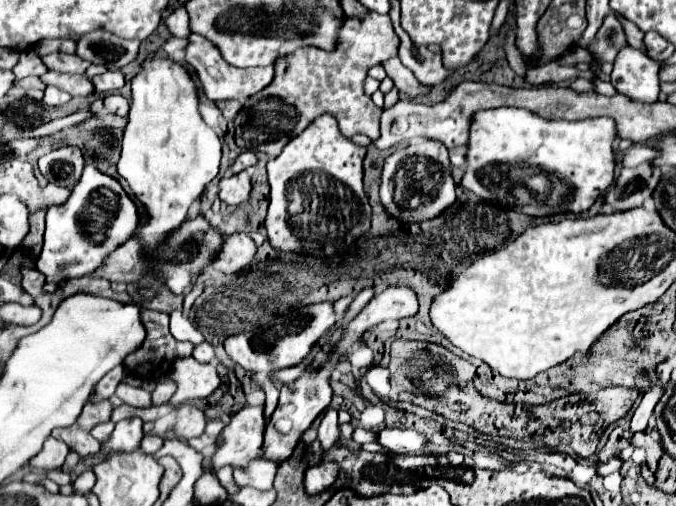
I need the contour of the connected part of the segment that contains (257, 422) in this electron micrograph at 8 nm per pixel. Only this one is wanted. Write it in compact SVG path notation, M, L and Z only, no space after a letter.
M244 407L242 411L234 413L220 435L222 445L218 445L210 457L212 469L220 469L228 463L243 464L246 467L250 461L259 458L264 425L262 407Z

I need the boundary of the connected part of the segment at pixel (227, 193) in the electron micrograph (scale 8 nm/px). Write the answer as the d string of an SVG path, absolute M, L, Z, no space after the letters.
M240 171L230 177L220 179L220 199L228 205L240 205L250 195L250 175L248 171Z

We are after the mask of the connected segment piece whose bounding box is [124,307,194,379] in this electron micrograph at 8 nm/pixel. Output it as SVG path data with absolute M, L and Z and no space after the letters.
M140 309L140 319L146 327L146 339L140 349L124 359L124 367L140 377L160 379L170 371L174 359L190 357L194 351L192 343L176 341L168 329L166 313L154 309Z

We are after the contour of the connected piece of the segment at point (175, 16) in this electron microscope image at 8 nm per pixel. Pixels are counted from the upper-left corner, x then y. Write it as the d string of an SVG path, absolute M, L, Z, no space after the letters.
M184 7L176 9L176 11L166 19L166 25L168 25L168 29L170 29L170 33L172 33L174 37L188 37L188 35L192 35L192 31L190 31L190 21L188 21L188 13L186 13Z

